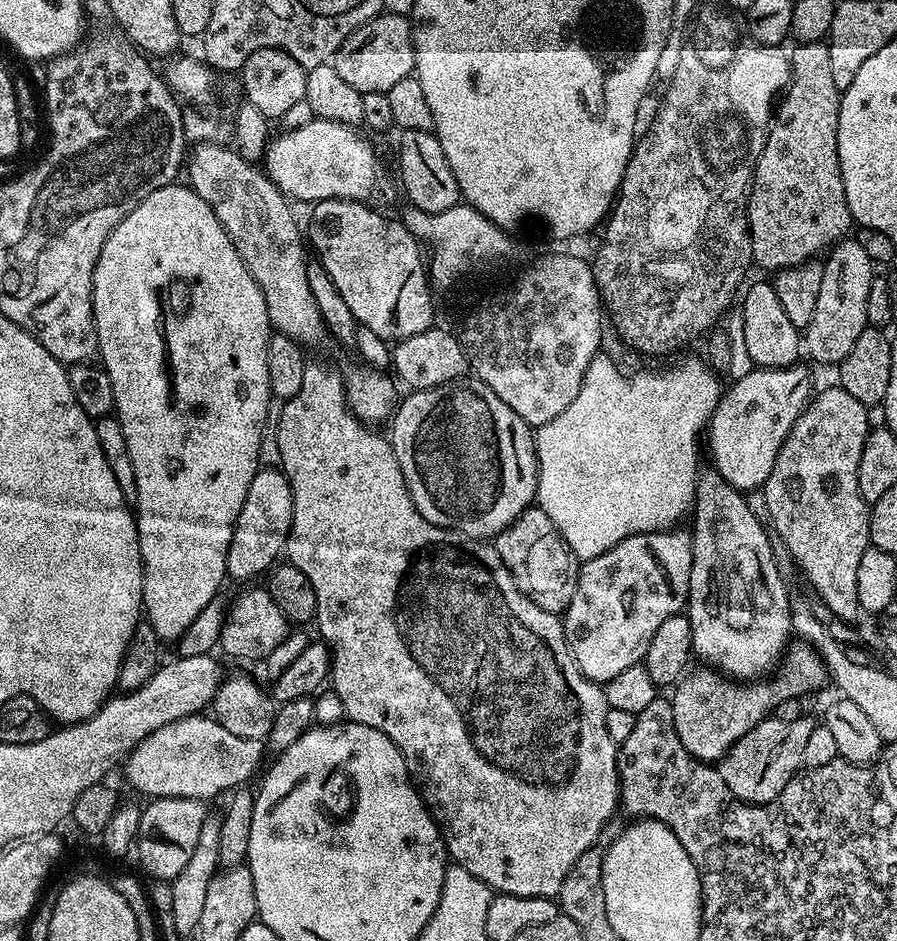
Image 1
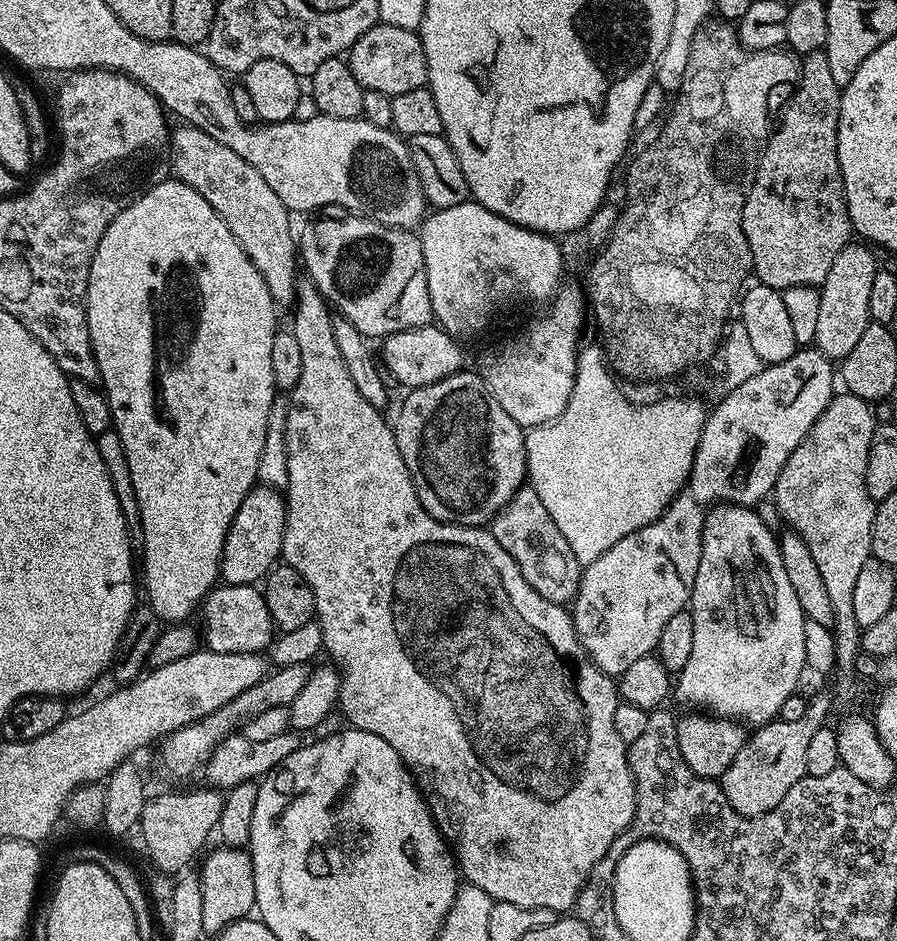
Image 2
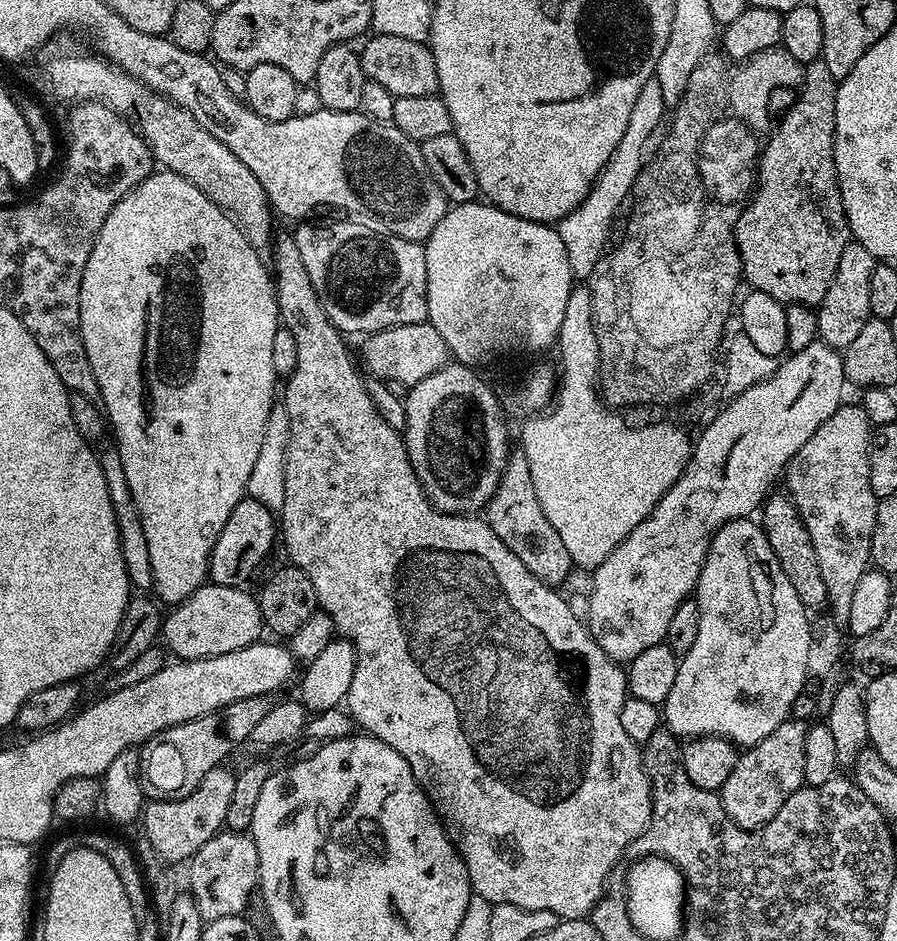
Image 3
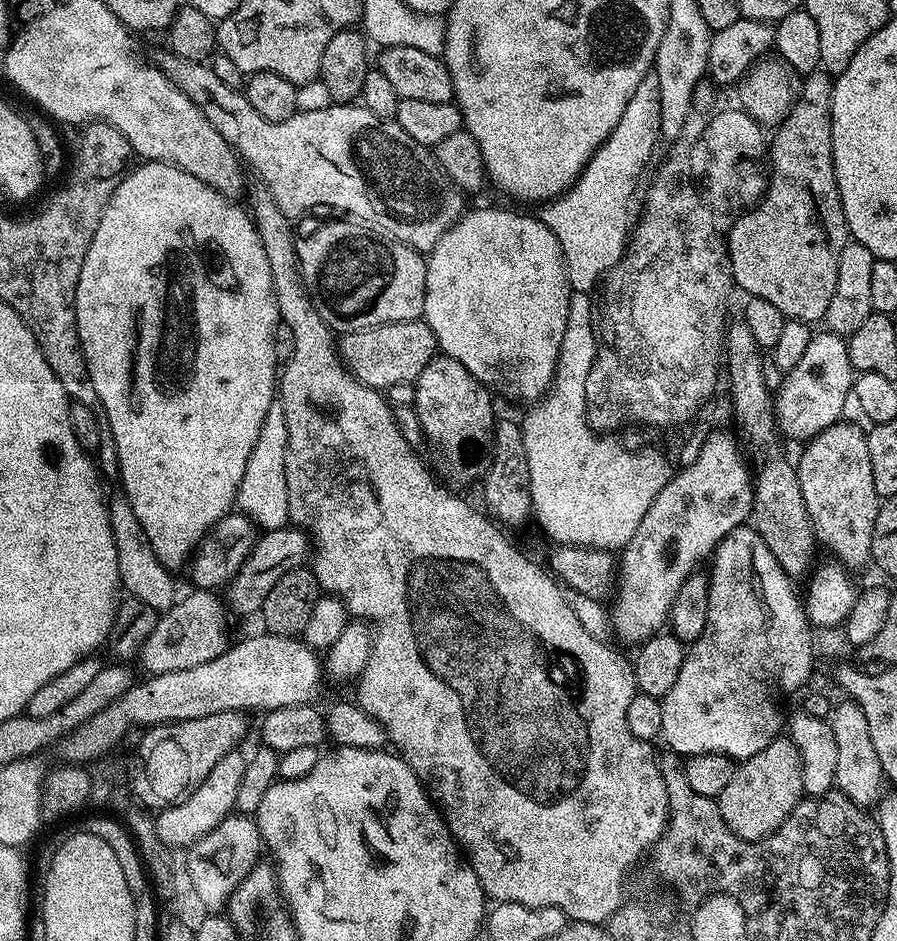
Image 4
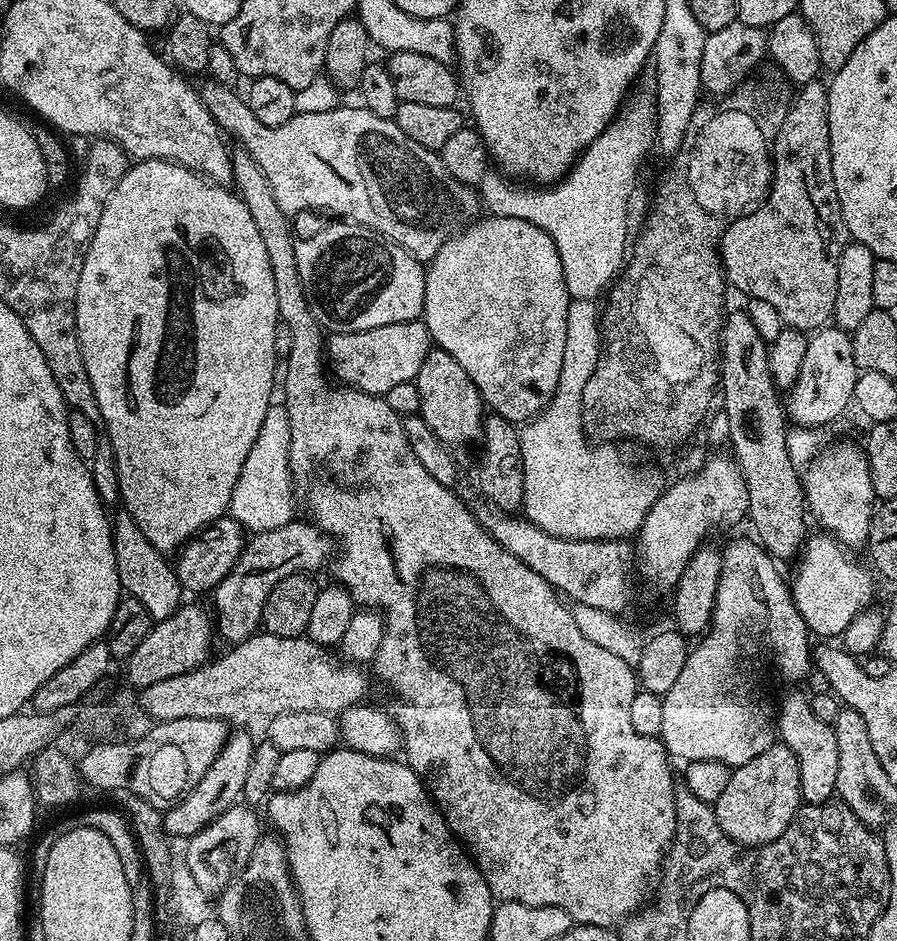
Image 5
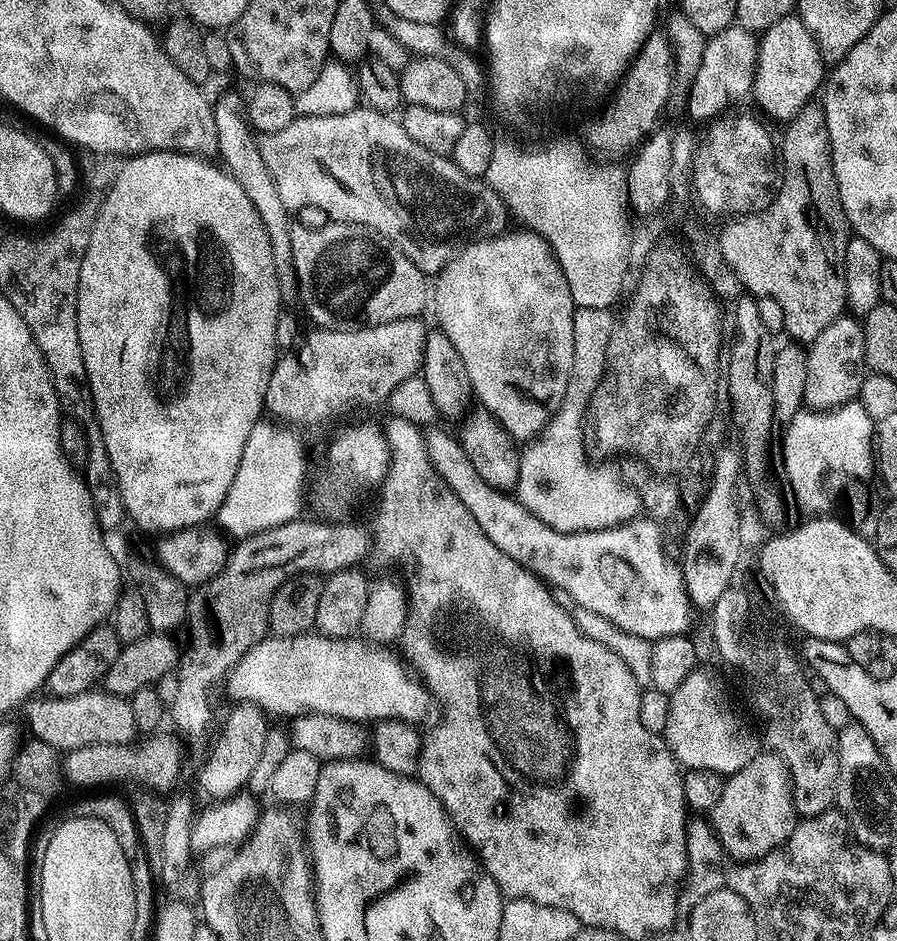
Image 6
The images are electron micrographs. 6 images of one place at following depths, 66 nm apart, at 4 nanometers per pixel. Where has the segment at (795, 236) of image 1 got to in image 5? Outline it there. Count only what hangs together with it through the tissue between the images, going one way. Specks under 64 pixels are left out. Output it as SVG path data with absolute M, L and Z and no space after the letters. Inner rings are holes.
M817 78L808 84L799 85L796 97L791 97L786 111L775 129L776 141L773 139L770 144L772 159L772 185L768 191L766 201L757 213L746 214L736 220L731 221L723 229L720 238L720 259L724 274L729 285L732 284L740 292L745 292L745 297L762 302L770 302L774 310L783 318L785 325L789 328L796 328L799 332L805 334L815 333L817 330L825 327L832 320L832 311L834 310L834 298L838 294L838 258L842 250L850 242L848 227L842 218L842 206L838 202L838 190L834 186L834 174L830 166L830 122L828 121L828 84L823 79Z

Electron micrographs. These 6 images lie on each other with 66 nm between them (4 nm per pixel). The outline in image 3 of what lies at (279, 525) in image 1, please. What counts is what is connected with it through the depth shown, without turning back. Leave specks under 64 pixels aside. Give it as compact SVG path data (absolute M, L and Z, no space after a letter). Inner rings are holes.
M245 498L234 506L234 514L222 526L218 534L218 542L214 542L214 550L208 563L208 580L222 586L239 588L247 585L247 580L260 568L260 563L278 544L278 520L273 509L267 508L262 502Z

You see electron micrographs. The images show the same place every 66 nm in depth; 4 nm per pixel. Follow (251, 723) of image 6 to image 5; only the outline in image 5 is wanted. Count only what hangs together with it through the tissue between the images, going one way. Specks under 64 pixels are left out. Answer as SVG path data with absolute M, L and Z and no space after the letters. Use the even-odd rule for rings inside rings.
M233 731L218 758L210 762L210 770L202 774L202 782L198 782L198 786L194 786L194 790L190 790L183 800L173 803L169 812L163 813L163 827L167 835L172 838L197 836L215 816L221 816L227 808L237 803L243 797L246 774L250 770L250 758L255 749L256 744L250 733Z

